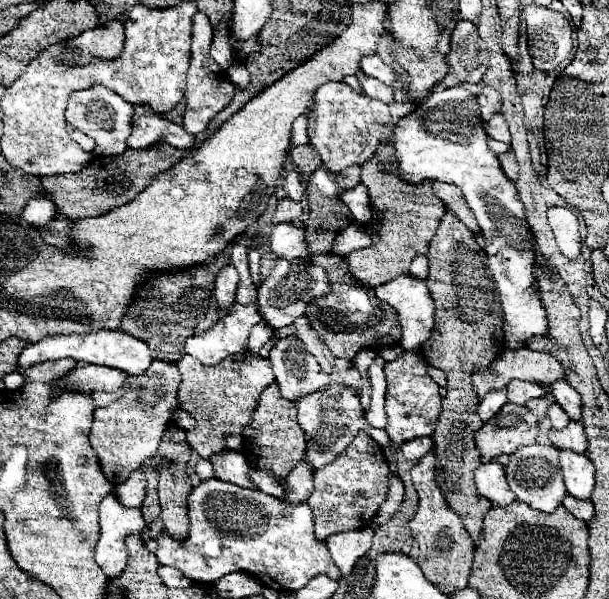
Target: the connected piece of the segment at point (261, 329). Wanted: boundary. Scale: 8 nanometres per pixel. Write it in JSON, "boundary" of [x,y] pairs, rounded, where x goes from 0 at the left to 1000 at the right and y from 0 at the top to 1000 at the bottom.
{"boundary":[[[437,538],[420,541],[420,544],[411,551],[411,568],[407,568],[407,581],[411,581],[411,588],[424,591],[424,584],[430,581],[430,574],[433,574],[447,558],[450,558],[450,551],[447,551]]]}

